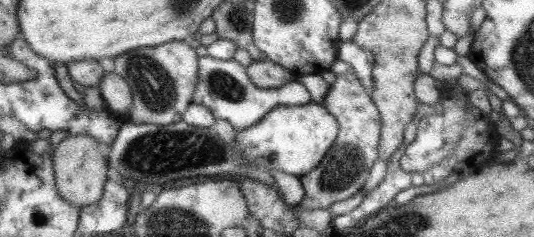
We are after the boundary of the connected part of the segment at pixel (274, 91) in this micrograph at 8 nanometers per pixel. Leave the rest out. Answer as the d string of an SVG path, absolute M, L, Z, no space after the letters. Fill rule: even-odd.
M200 56L197 60L197 83L191 98L214 115L215 119L227 120L234 131L240 131L258 122L275 106L300 106L310 102L308 91L296 80L278 88L258 88L250 82L245 67L234 59L216 60L210 56Z

